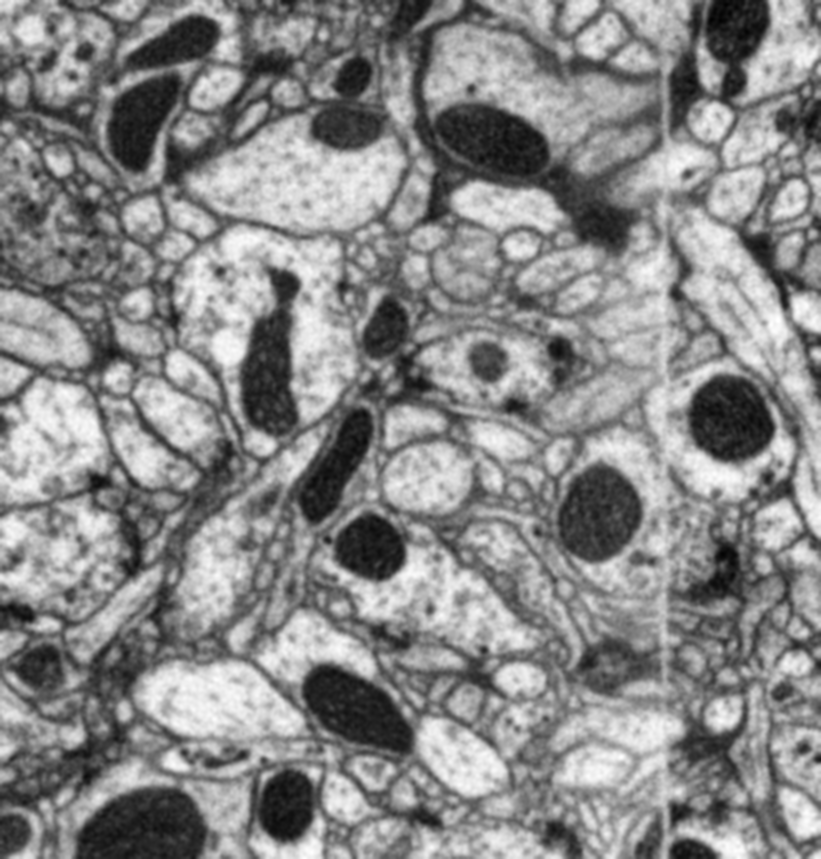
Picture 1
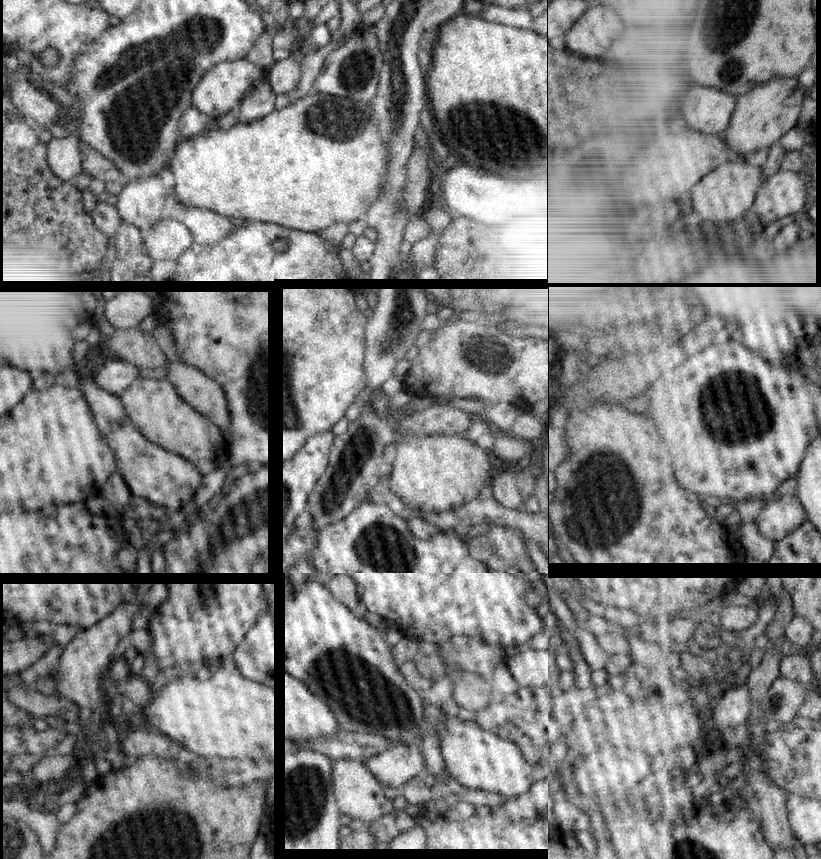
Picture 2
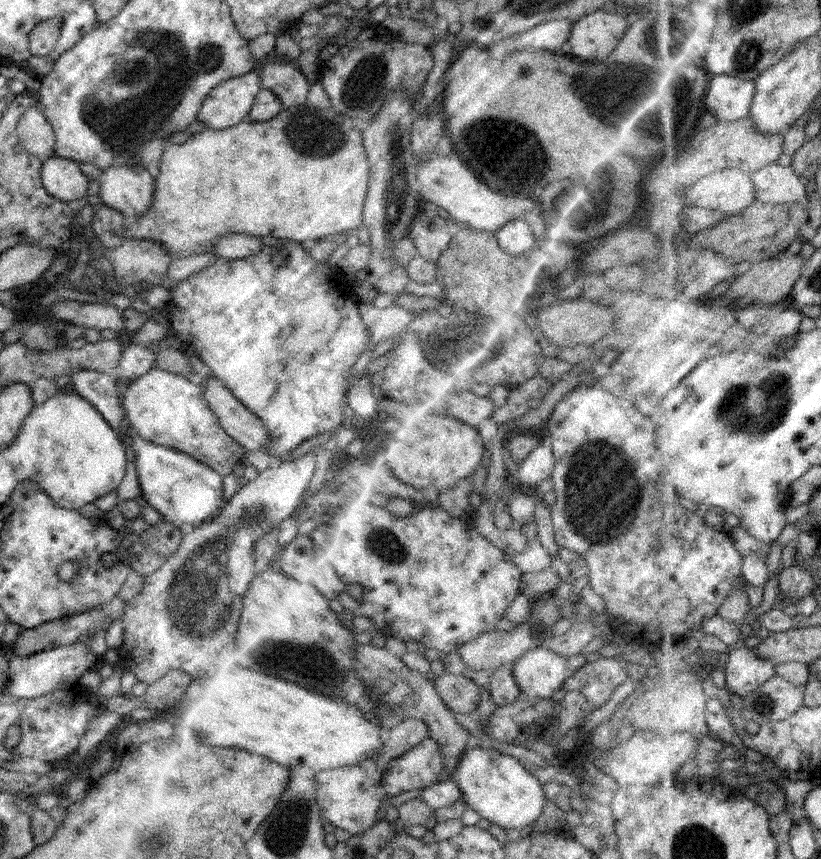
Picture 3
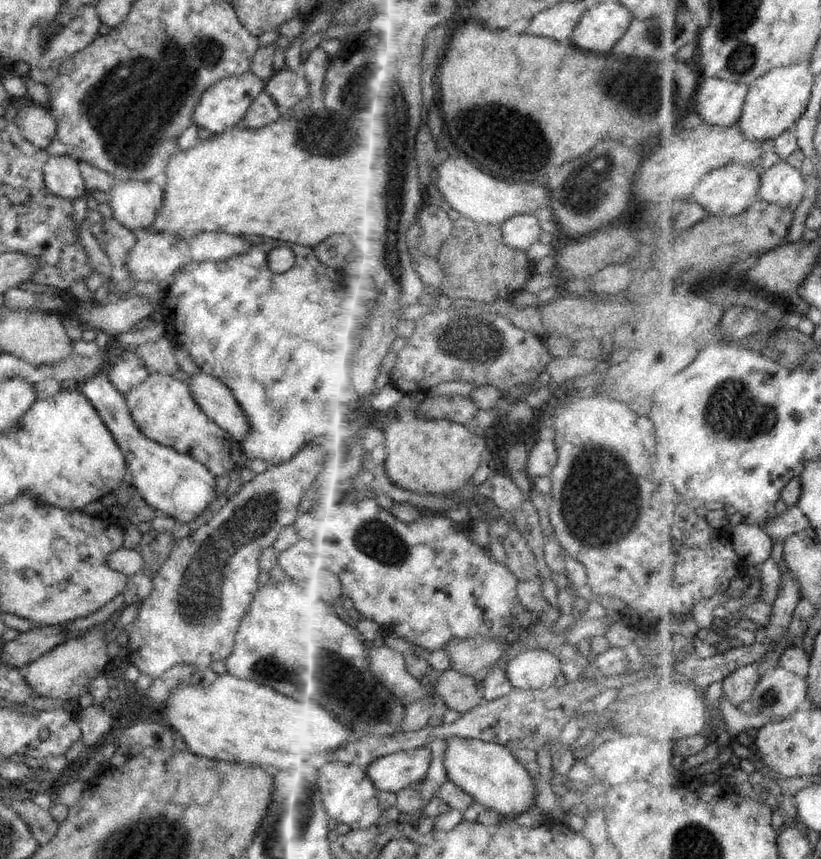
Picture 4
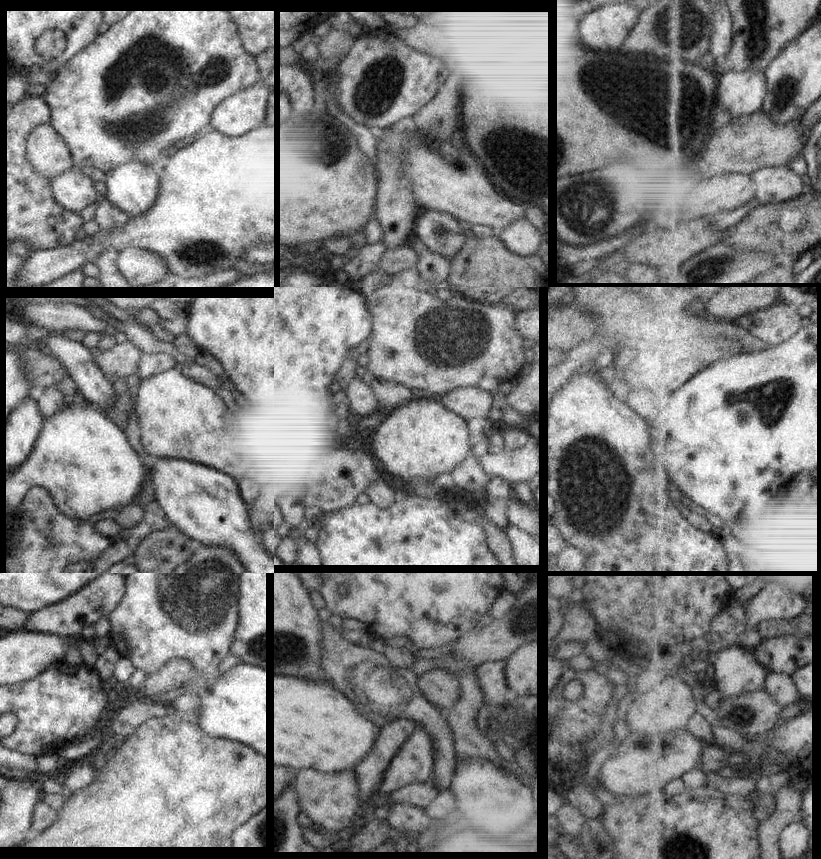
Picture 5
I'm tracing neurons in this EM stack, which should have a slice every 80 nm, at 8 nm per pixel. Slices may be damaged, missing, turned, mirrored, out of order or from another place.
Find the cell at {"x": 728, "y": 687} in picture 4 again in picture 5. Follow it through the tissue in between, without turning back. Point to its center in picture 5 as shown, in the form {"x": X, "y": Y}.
{"x": 738, "y": 673}

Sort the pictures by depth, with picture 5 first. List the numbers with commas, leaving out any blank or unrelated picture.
5, 3, 4, 2, 1

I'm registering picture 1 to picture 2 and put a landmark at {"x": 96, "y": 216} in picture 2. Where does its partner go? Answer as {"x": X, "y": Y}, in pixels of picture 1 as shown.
{"x": 93, "y": 222}

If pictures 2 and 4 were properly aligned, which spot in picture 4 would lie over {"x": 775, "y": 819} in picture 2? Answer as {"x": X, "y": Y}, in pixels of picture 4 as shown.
{"x": 775, "y": 807}

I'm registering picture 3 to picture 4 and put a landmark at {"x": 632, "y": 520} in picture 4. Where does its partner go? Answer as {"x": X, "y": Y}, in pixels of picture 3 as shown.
{"x": 634, "y": 522}

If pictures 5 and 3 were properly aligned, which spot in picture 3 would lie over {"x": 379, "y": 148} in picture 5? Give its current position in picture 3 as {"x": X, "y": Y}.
{"x": 370, "y": 142}

